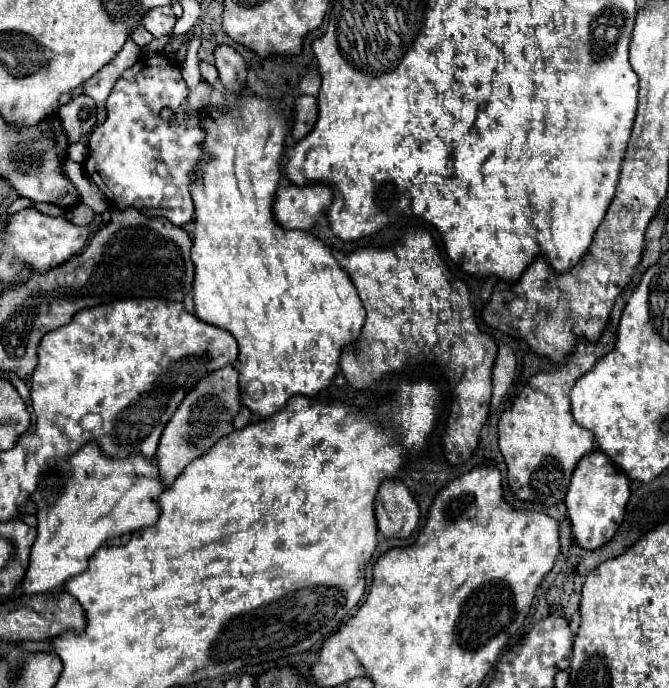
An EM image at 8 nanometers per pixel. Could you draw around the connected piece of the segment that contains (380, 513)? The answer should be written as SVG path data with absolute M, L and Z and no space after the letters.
M384 480L376 500L378 530L386 538L406 540L420 522L420 510L402 480Z

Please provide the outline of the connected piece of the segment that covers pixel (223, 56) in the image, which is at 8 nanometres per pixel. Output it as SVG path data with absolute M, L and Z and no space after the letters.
M226 44L216 46L214 50L214 66L220 74L224 90L230 94L240 92L246 86L246 64L244 58Z

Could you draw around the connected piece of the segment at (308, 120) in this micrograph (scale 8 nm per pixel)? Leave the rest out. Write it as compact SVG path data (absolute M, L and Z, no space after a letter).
M300 96L294 102L294 126L292 138L302 140L318 120L318 102L314 96Z

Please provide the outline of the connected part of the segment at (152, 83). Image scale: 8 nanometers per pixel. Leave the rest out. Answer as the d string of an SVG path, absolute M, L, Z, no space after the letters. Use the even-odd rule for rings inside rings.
M162 54L154 58L140 58L132 68L128 68L122 78L114 84L110 98L106 100L106 120L96 126L90 136L90 154L84 162L84 170L88 172L90 180L102 190L106 200L116 208L138 208L148 216L164 216L174 226L182 226L194 218L194 204L188 192L190 174L200 160L200 144L202 144L202 130L200 118L202 112L186 114L186 96L188 86L180 76L180 68L170 58ZM162 108L174 110L174 120L164 120L160 116Z

